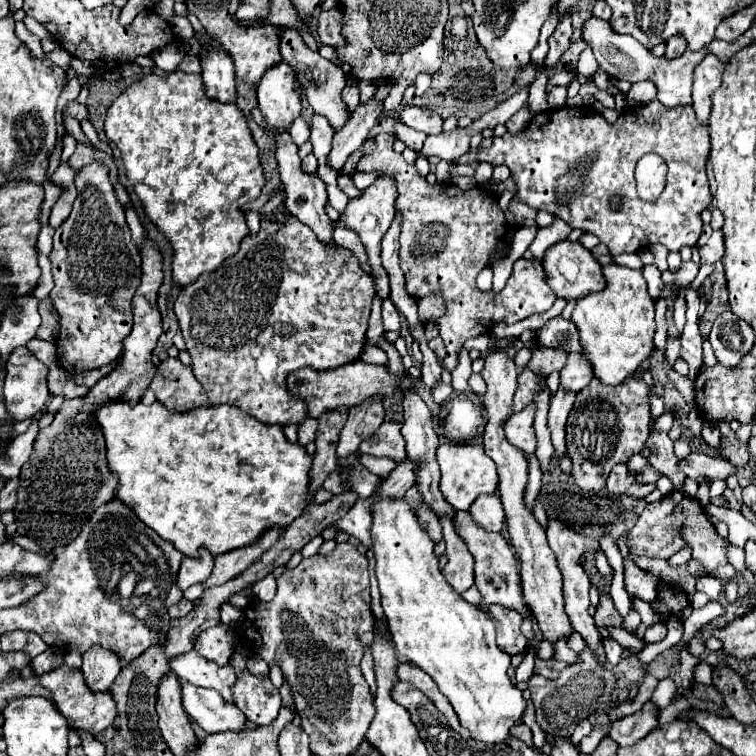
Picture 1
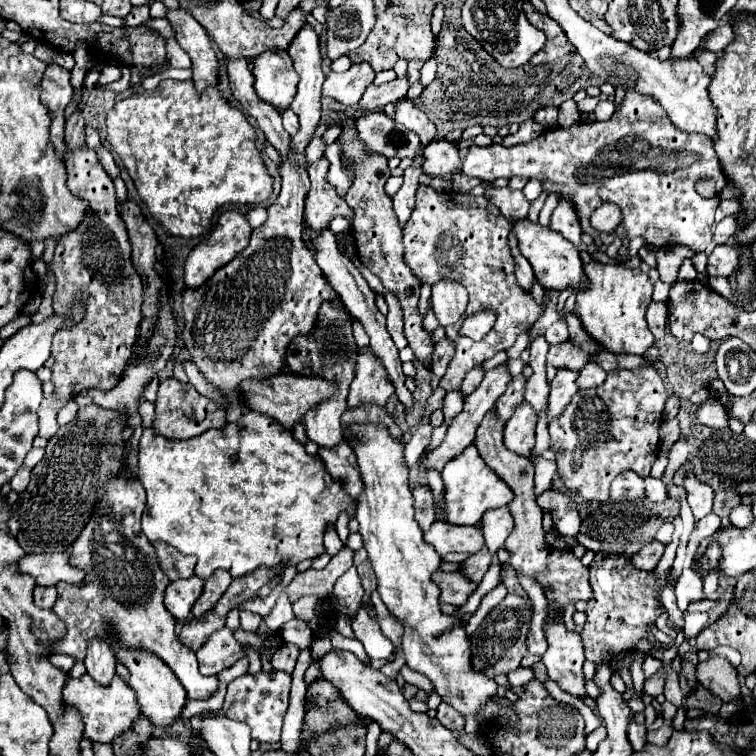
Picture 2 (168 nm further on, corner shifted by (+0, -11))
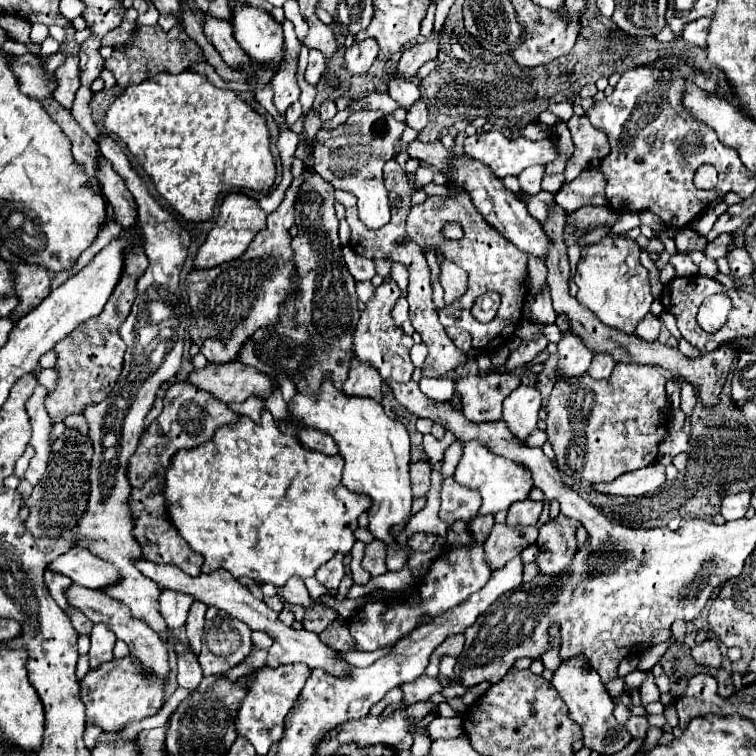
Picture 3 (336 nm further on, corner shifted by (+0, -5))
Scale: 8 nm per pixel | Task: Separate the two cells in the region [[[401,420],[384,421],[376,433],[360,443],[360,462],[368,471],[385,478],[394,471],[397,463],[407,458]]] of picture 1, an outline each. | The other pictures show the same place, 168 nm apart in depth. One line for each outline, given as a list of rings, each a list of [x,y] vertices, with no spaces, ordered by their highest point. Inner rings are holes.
[[[401,420],[384,421],[376,433],[360,443],[360,454],[370,454],[377,458],[389,457],[397,463],[407,458],[406,441],[404,441]]]
[[[359,454],[360,462],[368,471],[377,475],[378,477],[385,478],[388,473],[394,471],[397,467],[397,462],[391,460],[389,457],[377,458],[370,454]]]

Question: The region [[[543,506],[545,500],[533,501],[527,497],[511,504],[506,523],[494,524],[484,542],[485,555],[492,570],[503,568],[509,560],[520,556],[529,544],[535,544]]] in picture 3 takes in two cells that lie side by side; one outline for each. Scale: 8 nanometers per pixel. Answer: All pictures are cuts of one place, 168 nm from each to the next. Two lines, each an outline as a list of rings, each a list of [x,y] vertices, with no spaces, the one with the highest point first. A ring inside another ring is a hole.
[[[527,497],[526,500],[514,502],[508,508],[508,515],[506,520],[507,526],[522,527],[530,525],[539,525],[539,516],[543,512],[544,501],[533,501]]]
[[[495,523],[484,542],[485,555],[492,570],[503,568],[509,560],[520,556],[524,548],[535,544],[539,525],[520,527]]]

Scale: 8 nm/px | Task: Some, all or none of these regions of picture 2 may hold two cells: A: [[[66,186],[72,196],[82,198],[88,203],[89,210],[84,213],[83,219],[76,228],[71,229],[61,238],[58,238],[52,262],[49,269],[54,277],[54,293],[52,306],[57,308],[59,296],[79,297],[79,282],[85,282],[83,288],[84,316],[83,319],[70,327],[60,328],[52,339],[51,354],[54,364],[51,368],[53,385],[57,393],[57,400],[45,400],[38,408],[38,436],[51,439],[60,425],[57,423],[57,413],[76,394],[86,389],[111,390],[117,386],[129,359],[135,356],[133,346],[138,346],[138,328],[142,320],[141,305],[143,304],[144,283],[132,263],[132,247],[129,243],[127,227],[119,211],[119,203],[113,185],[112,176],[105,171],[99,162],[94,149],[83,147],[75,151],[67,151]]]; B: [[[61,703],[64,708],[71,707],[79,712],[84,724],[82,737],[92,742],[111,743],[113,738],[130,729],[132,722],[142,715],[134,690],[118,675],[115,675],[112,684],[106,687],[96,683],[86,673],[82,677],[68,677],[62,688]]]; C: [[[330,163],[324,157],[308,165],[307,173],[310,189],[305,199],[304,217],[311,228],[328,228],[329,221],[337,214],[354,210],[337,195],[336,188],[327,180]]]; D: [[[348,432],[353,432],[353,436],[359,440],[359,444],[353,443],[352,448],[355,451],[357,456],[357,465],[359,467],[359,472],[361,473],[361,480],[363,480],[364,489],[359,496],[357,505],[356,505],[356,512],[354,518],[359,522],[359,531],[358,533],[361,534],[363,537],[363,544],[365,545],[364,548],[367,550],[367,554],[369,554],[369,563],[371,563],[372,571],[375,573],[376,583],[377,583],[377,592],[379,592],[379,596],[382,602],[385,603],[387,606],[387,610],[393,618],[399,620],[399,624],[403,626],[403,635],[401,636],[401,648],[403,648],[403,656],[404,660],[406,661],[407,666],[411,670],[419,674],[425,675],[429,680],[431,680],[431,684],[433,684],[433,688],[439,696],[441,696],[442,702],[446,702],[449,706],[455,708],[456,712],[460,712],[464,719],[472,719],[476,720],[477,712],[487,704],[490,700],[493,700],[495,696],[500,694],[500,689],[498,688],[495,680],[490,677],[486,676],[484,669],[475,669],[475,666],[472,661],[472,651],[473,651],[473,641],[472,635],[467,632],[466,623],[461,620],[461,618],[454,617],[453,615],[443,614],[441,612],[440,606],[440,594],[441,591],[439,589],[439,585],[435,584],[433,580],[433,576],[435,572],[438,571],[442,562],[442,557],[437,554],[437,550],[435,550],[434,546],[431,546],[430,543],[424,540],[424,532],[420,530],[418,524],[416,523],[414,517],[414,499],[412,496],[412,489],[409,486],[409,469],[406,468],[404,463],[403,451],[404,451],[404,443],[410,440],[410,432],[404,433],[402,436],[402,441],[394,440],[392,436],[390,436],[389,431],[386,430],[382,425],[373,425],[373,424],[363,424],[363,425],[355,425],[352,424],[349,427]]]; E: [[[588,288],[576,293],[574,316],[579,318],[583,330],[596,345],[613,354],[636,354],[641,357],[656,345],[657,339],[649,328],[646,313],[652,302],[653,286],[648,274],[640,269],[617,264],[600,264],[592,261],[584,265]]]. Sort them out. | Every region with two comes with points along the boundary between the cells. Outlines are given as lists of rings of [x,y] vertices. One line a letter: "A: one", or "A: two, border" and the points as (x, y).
A: one
B: one
C: one
D: one
E: one

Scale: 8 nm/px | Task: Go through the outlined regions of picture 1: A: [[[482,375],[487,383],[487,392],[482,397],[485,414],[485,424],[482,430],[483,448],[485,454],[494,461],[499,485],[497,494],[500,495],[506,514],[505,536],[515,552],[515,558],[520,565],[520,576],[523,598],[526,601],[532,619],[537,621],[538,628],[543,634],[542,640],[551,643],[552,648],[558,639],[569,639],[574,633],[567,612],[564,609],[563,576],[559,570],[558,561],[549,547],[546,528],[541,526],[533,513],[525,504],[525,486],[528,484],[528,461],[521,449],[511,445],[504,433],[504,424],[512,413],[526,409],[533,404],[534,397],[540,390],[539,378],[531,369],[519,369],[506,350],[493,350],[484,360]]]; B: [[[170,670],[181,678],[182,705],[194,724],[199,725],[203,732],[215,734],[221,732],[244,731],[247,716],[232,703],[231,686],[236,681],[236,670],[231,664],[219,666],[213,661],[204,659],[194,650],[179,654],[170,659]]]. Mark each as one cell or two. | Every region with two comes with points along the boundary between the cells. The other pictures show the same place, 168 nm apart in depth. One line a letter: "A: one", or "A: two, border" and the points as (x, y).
A: two, border (520, 370), (516, 376), (516, 387), (512, 396), (512, 409), (514, 411)
B: two, border (182, 680), (184, 679), (197, 686), (214, 688), (225, 700), (231, 702)

